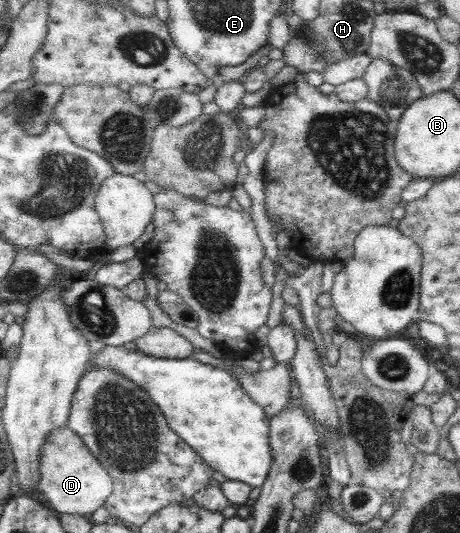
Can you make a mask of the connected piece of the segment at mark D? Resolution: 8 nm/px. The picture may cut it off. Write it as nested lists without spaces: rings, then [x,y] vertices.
[[[68,424],[55,429],[47,437],[42,448],[40,473],[40,492],[43,492],[47,506],[57,513],[89,516],[95,510],[105,507],[114,492],[114,478],[110,472]]]

